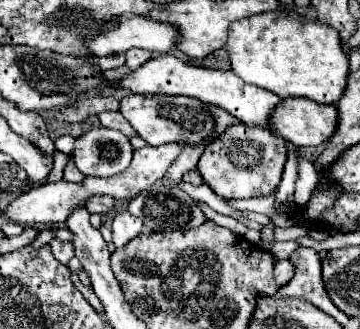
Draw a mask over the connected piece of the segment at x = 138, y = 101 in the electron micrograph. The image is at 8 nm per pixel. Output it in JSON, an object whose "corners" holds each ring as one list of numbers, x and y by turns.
{"corners":[[128,95,120,101,120,113,136,129,136,133,150,145,184,143,198,145,212,135,216,121,208,107,194,97,184,95]]}

